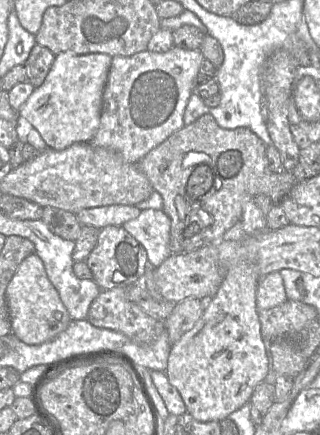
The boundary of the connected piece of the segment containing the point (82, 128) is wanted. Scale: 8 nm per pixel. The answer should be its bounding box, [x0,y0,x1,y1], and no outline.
[18,52,112,150]

